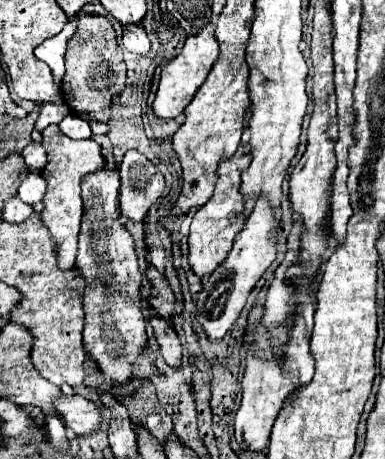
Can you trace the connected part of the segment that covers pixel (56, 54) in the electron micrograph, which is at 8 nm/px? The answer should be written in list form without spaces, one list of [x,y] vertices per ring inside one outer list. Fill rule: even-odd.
[[[76,17],[68,19],[68,23],[64,25],[64,29],[58,35],[50,37],[42,45],[38,45],[34,51],[36,57],[52,69],[52,75],[56,81],[62,81],[62,77],[64,77],[64,51],[66,51],[66,43],[74,35],[74,31],[76,31]]]

